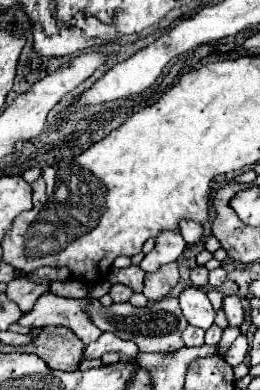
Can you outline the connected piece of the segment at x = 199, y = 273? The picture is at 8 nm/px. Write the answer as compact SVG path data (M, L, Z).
M196 266L194 270L190 270L190 280L194 286L202 288L208 284L208 270L204 266Z

